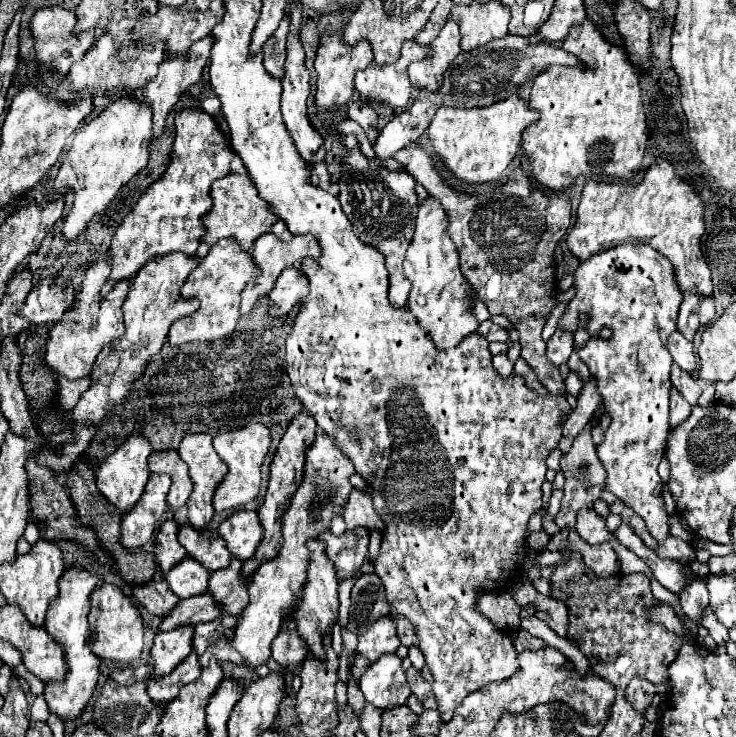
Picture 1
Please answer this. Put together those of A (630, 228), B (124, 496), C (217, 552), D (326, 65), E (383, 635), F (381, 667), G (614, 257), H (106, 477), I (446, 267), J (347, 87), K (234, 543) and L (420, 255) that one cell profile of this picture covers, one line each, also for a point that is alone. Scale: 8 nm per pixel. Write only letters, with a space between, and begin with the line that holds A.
A
B H
C
D J
E
F
G
I L
K

